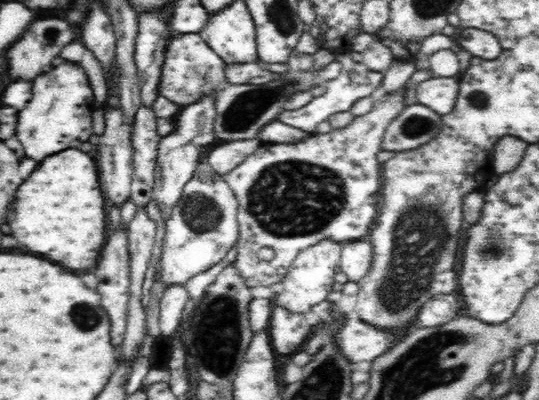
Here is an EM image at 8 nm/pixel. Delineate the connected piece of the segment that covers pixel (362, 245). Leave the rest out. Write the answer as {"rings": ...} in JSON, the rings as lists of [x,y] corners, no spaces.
{"rings":[[[360,238],[356,242],[342,244],[339,266],[349,280],[358,282],[371,269],[372,257],[372,243],[368,239]]]}

